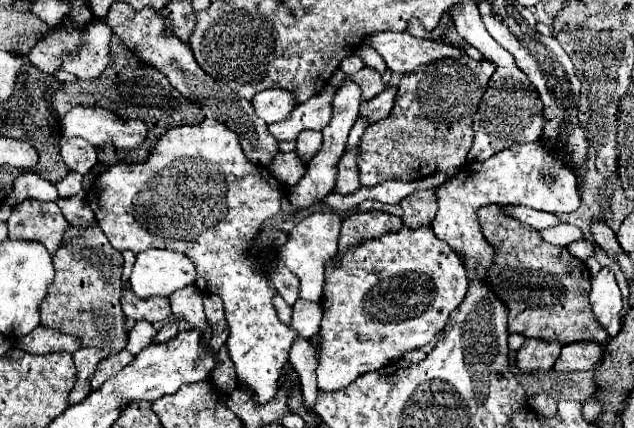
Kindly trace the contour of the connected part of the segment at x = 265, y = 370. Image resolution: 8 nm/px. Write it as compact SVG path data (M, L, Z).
M206 119L200 125L172 127L162 135L158 145L152 149L144 163L118 163L102 173L92 187L90 201L96 213L96 221L108 241L118 251L146 251L152 247L174 249L188 255L196 263L196 287L202 293L216 293L224 301L226 323L228 323L228 353L234 361L240 383L248 383L256 391L256 399L266 403L276 395L282 367L288 363L292 343L302 337L310 339L320 331L324 311L321 303L299 299L292 306L290 325L284 325L272 305L278 293L270 279L270 265L276 257L270 245L260 243L262 221L274 217L280 211L286 189L276 181L266 167L256 167L244 159L238 135L216 119Z

